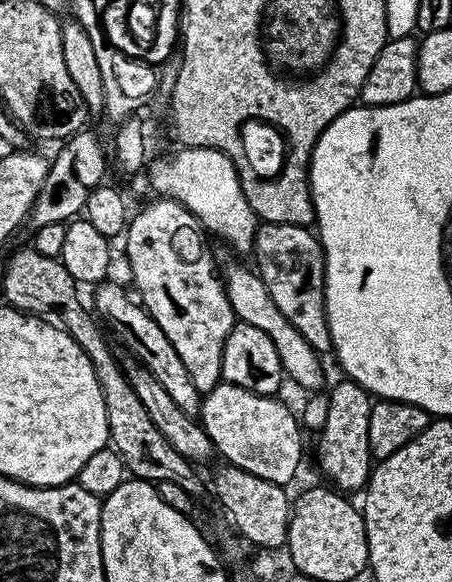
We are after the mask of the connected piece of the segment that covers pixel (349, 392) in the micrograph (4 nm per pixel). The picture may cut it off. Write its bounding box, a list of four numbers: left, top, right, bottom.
[317,378,373,492]

